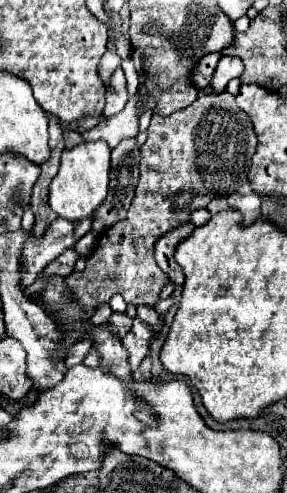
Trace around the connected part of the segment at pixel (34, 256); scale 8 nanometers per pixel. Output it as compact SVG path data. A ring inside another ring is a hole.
M91 217L79 223L69 223L67 219L55 219L55 223L51 223L51 227L47 227L47 235L43 235L43 239L35 239L29 237L23 245L23 261L27 271L21 275L21 285L29 287L31 283L35 283L35 279L39 277L39 273L55 259L59 257L63 251L75 247L75 243L91 231Z

